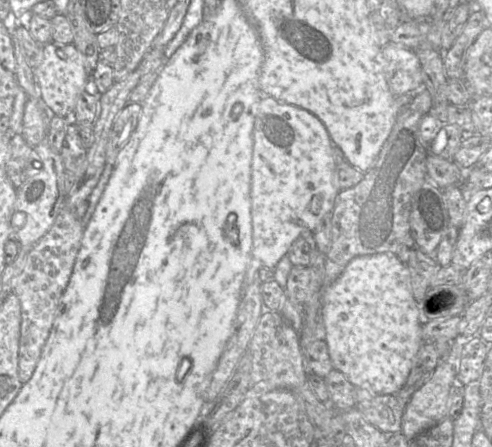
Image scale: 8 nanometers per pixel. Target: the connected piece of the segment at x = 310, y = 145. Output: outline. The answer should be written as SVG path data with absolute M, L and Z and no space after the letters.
M267 95L262 96L256 105L252 129L250 193L252 257L261 263L261 267L274 269L298 236L305 231L314 232L323 216L332 211L340 191L334 146L325 125L311 112Z

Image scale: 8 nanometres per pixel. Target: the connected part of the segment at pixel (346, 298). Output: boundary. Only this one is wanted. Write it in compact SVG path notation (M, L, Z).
M378 253L353 258L339 278L324 289L322 320L333 368L344 374L352 385L377 395L396 394L404 386L423 343L422 324L411 289L408 266L402 263L396 254Z

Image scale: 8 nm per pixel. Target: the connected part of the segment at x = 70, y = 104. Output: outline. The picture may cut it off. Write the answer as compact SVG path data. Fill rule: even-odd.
M53 41L45 44L42 63L33 71L40 87L43 106L54 115L73 120L77 98L83 91L100 95L83 55L73 43L63 44Z

